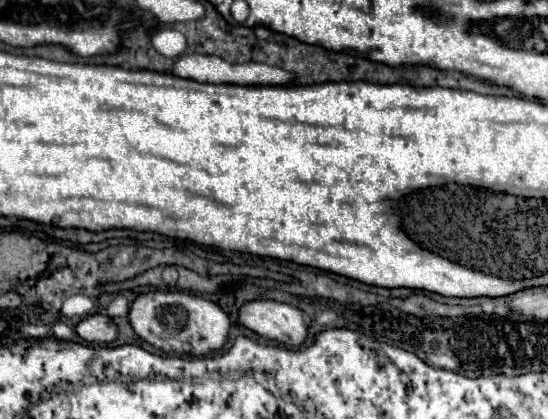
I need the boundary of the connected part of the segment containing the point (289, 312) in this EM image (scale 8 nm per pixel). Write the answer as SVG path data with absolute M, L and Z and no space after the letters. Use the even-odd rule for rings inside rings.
M250 301L240 309L238 321L250 331L284 343L288 347L298 347L308 337L308 323L298 307L278 303L278 301Z

